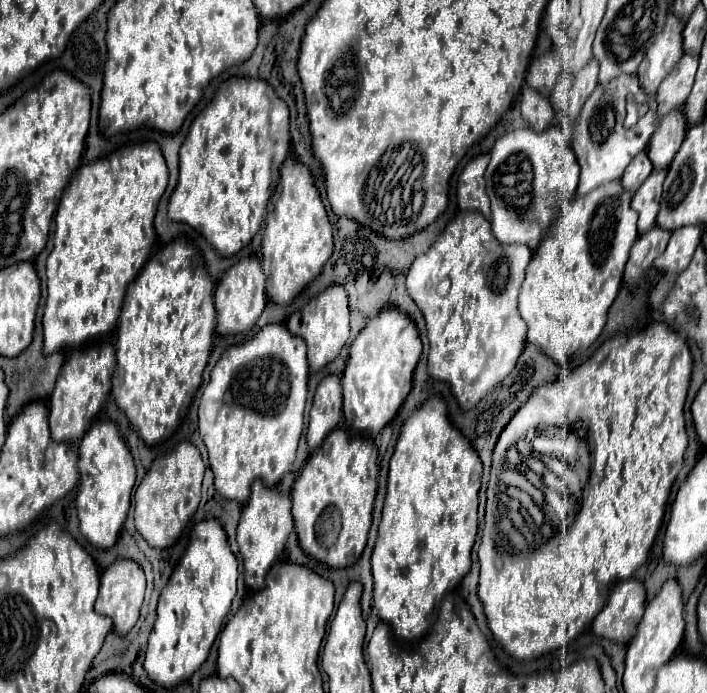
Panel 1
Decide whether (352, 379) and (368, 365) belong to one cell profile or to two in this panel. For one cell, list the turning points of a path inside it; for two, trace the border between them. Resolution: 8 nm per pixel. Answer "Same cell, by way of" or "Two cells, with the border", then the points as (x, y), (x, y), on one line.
Same cell, by way of (350, 375)

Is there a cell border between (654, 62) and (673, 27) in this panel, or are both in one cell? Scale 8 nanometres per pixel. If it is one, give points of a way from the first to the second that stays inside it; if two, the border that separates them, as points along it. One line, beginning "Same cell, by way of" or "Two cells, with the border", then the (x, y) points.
Same cell, by way of (664, 45)

